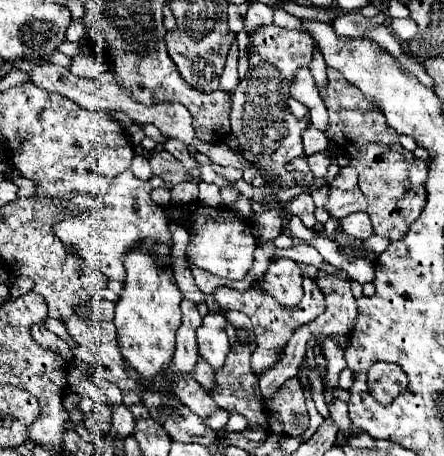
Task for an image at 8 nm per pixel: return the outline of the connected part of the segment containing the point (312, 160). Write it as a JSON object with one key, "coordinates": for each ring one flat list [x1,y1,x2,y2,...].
{"coordinates":[[320,151,320,153,314,153,314,155,308,155,306,159,308,159,310,171,312,171,314,177,324,177,326,171,328,171,328,167,330,167,330,163,332,163,332,159,330,159,330,155,328,155,326,151]]}

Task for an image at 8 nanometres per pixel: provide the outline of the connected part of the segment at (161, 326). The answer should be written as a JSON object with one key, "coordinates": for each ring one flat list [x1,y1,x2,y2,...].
{"coordinates":[[136,249,124,257,126,281,120,301,116,303,114,325,116,325,116,341,126,363,146,379,162,373,162,369,174,357,174,339,178,325,182,321,180,301,182,293,178,291,176,281,170,271,162,271,156,267,150,249]]}

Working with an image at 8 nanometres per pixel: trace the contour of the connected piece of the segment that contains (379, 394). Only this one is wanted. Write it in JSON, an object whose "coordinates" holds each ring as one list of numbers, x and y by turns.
{"coordinates":[[378,361,368,371,368,391,382,405,390,405,406,391,406,387,408,377,396,363]]}

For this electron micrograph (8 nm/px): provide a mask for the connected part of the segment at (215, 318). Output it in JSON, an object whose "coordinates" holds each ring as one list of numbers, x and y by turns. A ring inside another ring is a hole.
{"coordinates":[[208,313,196,329,198,355,214,369,222,369,232,345,226,333,226,317,222,313]]}

